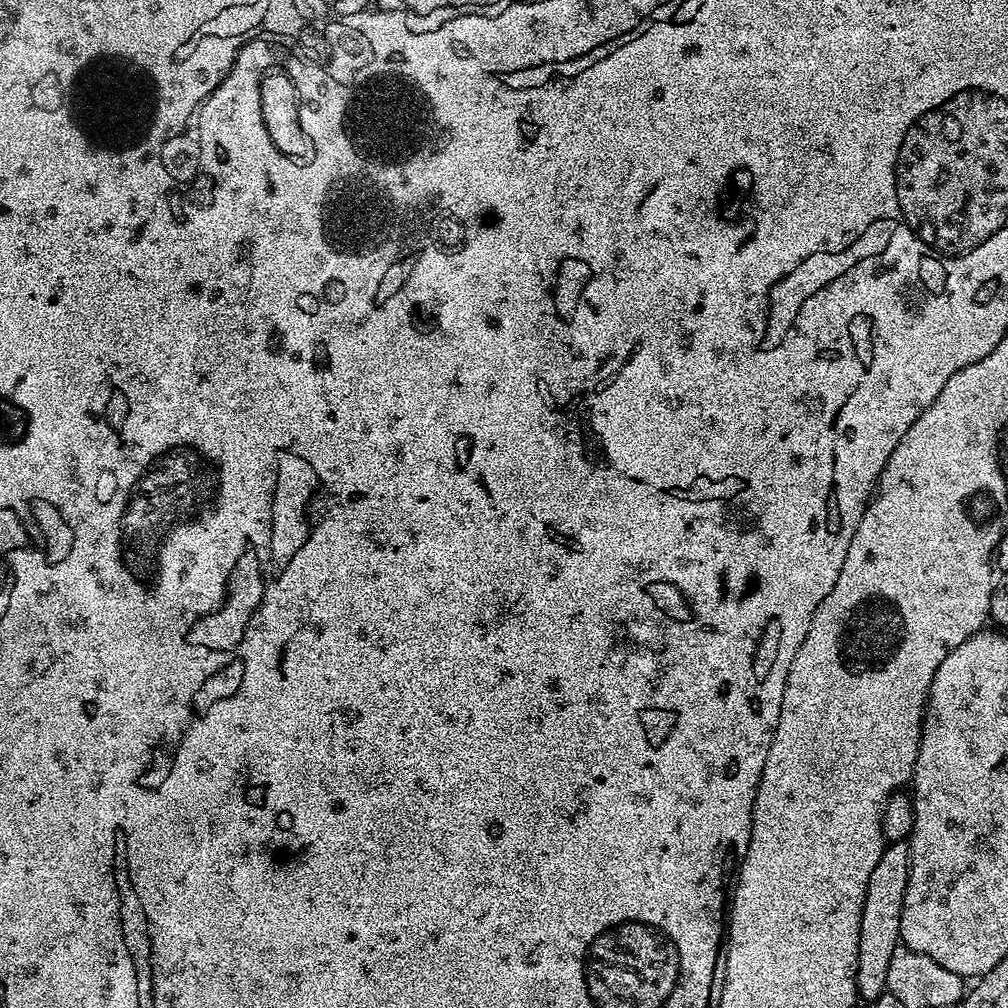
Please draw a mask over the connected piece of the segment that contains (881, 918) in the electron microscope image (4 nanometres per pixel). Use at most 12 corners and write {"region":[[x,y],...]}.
{"region":[[889,843],[866,882],[856,990],[885,995],[901,947],[907,843]]}

